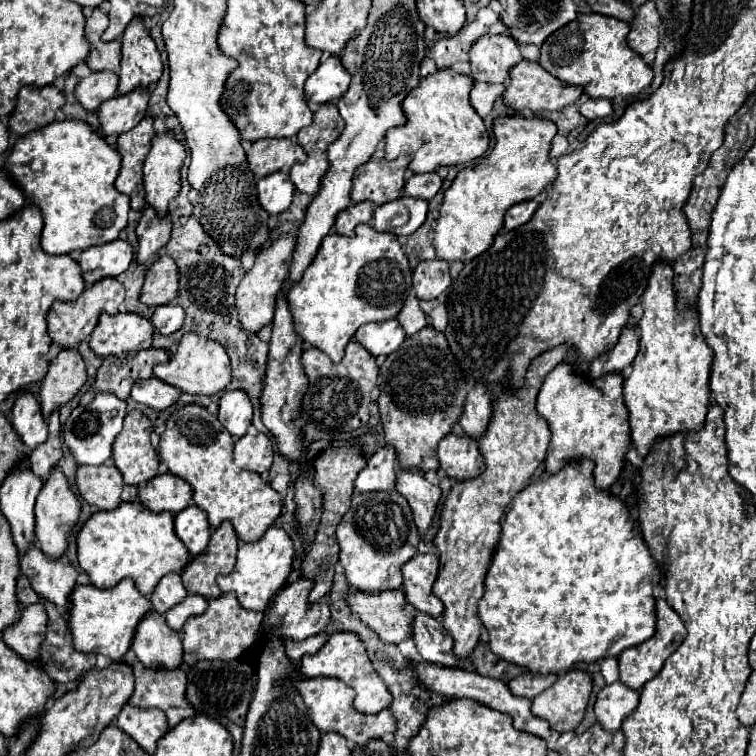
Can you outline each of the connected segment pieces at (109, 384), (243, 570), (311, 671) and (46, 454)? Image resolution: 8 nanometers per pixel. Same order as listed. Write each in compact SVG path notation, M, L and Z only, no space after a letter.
M154 347L144 349L138 355L128 355L124 359L116 355L106 355L96 373L92 389L108 391L120 399L126 399L136 379L152 377L152 367L158 363L166 363L168 359L170 359L168 351Z
M270 527L262 539L254 543L244 543L238 549L238 561L236 567L230 575L220 575L216 581L220 585L222 593L236 593L240 605L246 611L264 611L266 603L286 585L286 579L292 571L292 561L294 561L294 543L288 537L284 529Z
M350 633L330 635L330 639L324 643L324 647L316 655L302 657L300 671L306 679L334 677L334 679L344 681L348 687L352 687L356 691L354 709L360 713L380 713L382 709L386 709L390 705L390 691L386 691L386 685L382 683L382 679L378 679L368 655L366 655L364 645L358 643L358 635L350 635Z
M58 409L52 411L48 419L48 439L40 443L30 453L30 467L34 473L42 479L50 475L50 469L58 465L58 459L62 457L62 441L60 441L60 421L58 421Z

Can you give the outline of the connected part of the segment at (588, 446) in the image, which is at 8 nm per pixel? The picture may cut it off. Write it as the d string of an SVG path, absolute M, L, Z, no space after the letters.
M624 327L618 343L600 355L590 365L590 375L596 381L584 381L578 377L570 363L556 365L538 393L536 411L542 419L548 421L552 439L546 453L546 473L554 475L560 471L568 461L584 457L594 461L594 485L606 491L618 477L622 469L622 459L626 457L628 443L630 443L630 427L628 427L628 409L624 405L622 395L622 375L608 375L608 373L622 373L624 367L630 367L638 353L638 337L632 327Z

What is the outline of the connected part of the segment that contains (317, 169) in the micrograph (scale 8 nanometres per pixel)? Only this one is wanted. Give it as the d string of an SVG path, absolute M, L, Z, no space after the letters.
M324 103L318 107L318 111L314 113L314 121L312 125L304 127L300 133L298 133L298 143L300 147L306 151L308 159L304 163L298 163L290 169L290 179L294 183L294 187L300 191L300 193L308 193L308 195L316 195L318 189L320 189L320 183L322 183L322 175L326 175L330 163L328 163L328 145L332 141L336 141L336 135L340 131L340 113L336 109L334 103Z

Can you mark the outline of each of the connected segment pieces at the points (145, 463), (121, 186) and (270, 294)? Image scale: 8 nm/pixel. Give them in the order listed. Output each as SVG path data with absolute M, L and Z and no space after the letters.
M130 411L124 419L124 431L112 445L112 457L126 485L140 485L158 473L158 453L150 445L152 423L140 411Z
M144 117L134 129L118 137L118 153L122 155L122 169L116 179L116 189L130 197L130 207L144 209L144 185L142 185L142 165L150 153L150 143L154 139L154 119Z
M298 227L288 231L288 233L278 233L270 247L260 249L256 253L256 261L250 271L246 271L244 279L240 281L236 289L236 307L240 315L240 323L246 325L246 331L260 331L266 323L272 321L274 309L276 309L276 297L282 291L288 275L290 275L290 263L292 263L292 253L296 249L296 235Z

